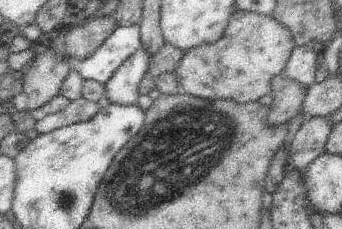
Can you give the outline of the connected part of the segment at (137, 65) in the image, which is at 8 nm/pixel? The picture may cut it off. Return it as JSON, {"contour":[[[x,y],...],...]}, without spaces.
{"contour":[[[141,45],[129,56],[106,83],[105,96],[110,103],[135,104],[140,96],[140,83],[150,70],[152,57]]]}

